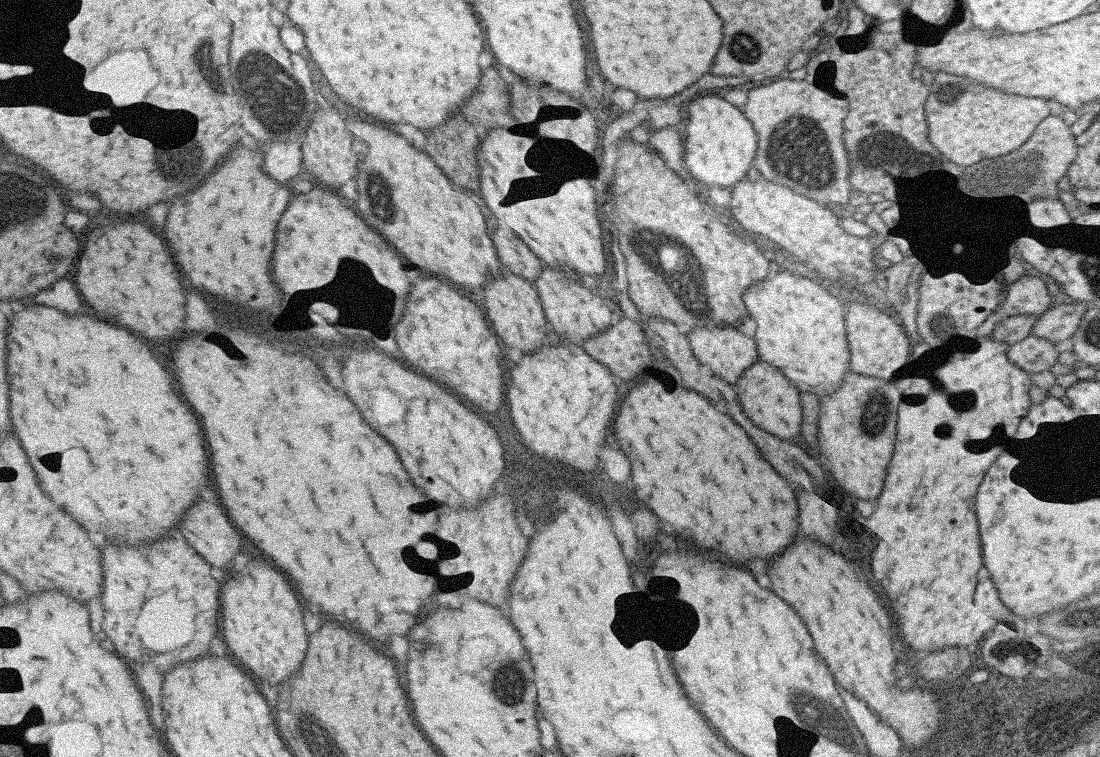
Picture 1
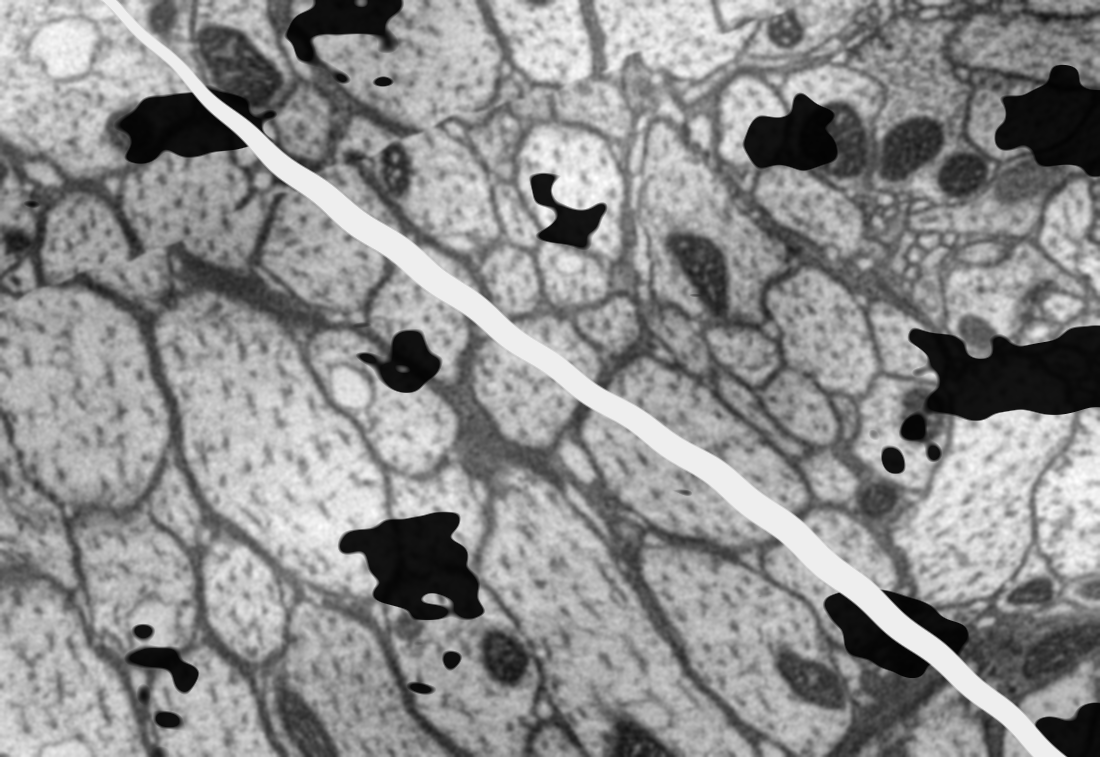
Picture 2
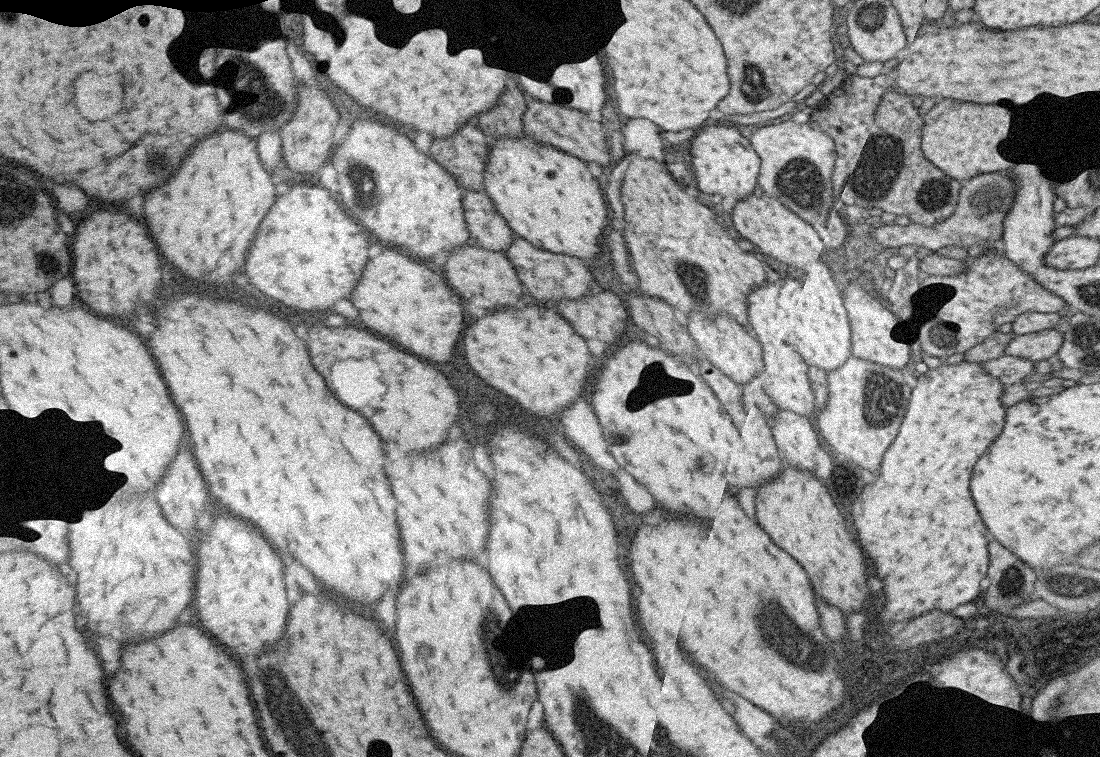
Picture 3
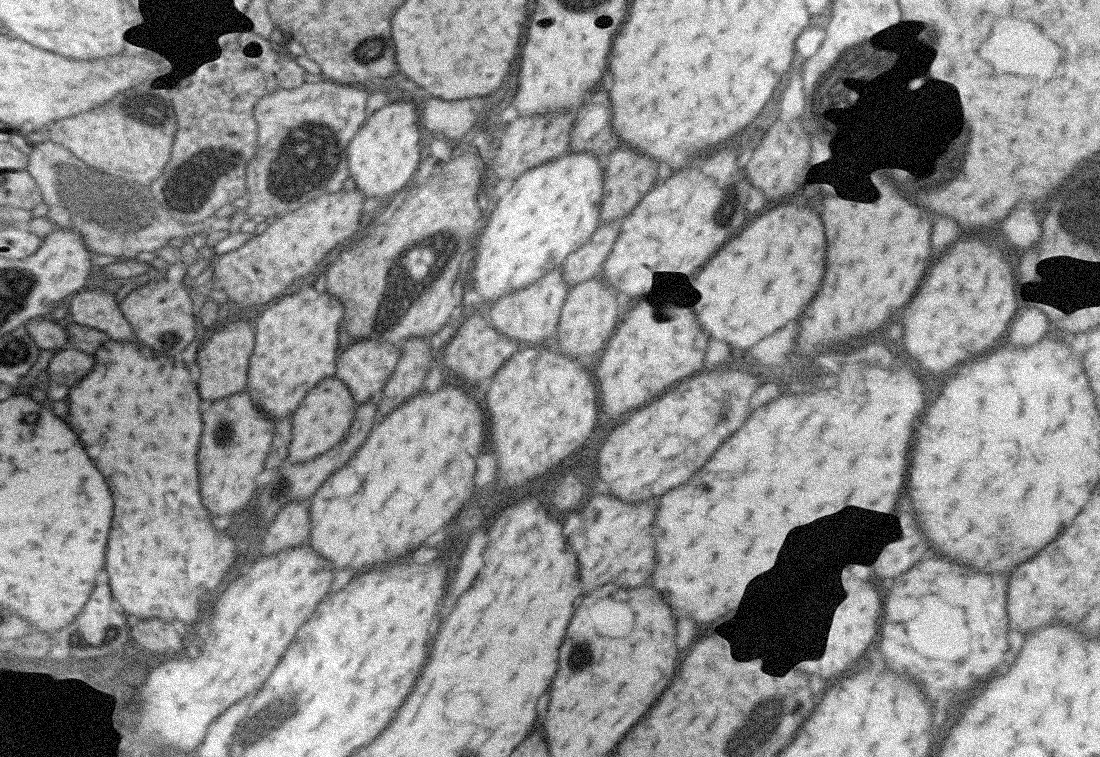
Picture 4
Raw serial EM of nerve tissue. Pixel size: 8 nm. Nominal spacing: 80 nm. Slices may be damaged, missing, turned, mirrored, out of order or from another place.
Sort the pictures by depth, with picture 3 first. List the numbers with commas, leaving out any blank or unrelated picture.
3, 2, 1, 4

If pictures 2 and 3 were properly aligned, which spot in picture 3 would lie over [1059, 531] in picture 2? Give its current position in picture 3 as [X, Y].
[1008, 524]

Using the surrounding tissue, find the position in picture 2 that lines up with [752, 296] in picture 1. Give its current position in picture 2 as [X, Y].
[778, 303]

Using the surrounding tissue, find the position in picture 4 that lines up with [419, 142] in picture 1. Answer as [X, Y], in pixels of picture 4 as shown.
[667, 160]

